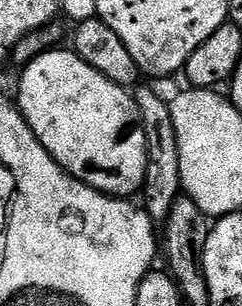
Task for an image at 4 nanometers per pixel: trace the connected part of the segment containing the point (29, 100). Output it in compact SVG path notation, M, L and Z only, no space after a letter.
M48 49L24 71L18 106L28 128L68 175L113 197L132 197L144 185L146 135L133 96L90 69L71 49Z

